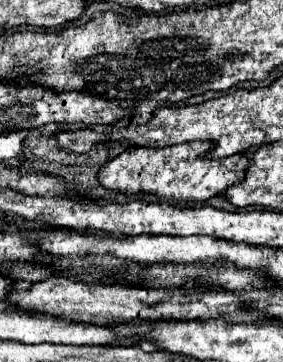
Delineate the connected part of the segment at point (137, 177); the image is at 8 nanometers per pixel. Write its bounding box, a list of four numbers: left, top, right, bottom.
[98,142,250,202]

